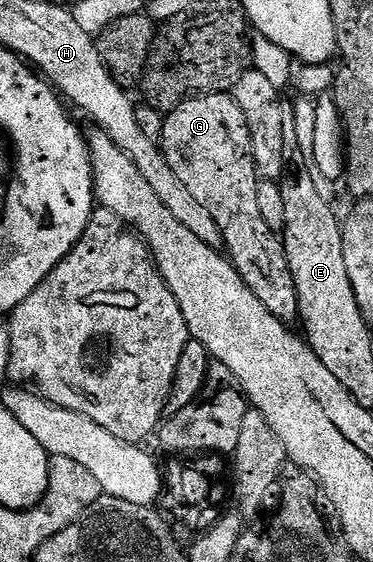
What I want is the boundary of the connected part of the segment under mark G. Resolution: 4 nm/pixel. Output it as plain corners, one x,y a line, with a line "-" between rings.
215,93
182,102
165,116
158,144
166,163
170,163
170,171
178,175
178,183
210,211
226,256
238,275
242,275
246,287
258,295
259,302
270,315
285,323
295,322
300,315
298,291
290,273
284,242
266,227
258,207
260,181
252,158
250,131
235,96

